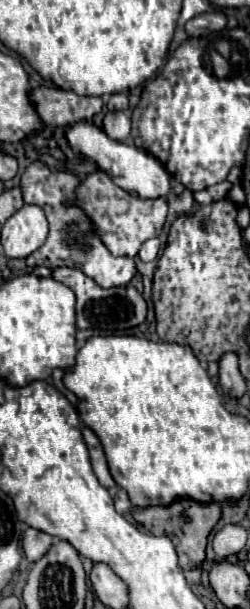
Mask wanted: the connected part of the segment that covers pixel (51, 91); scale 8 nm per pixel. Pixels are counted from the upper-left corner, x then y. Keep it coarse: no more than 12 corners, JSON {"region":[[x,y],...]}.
{"region":[[59,87],[31,91],[45,125],[89,121],[101,97],[79,97]]}

